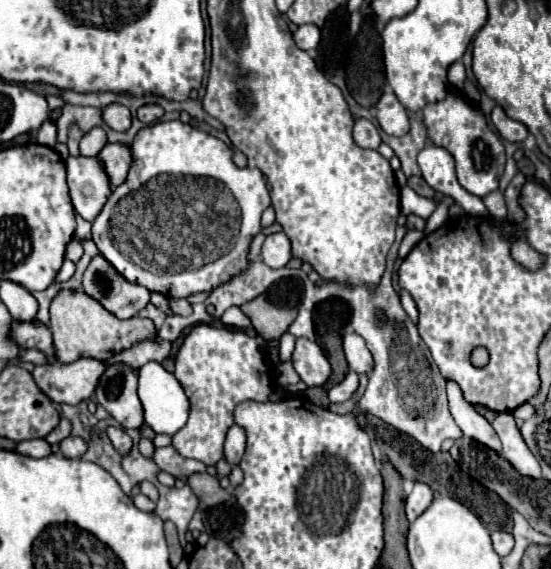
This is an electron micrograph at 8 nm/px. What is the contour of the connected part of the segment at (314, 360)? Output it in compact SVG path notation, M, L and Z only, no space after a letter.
M306 338L296 340L292 364L306 386L322 386L330 376L330 364L324 350Z

